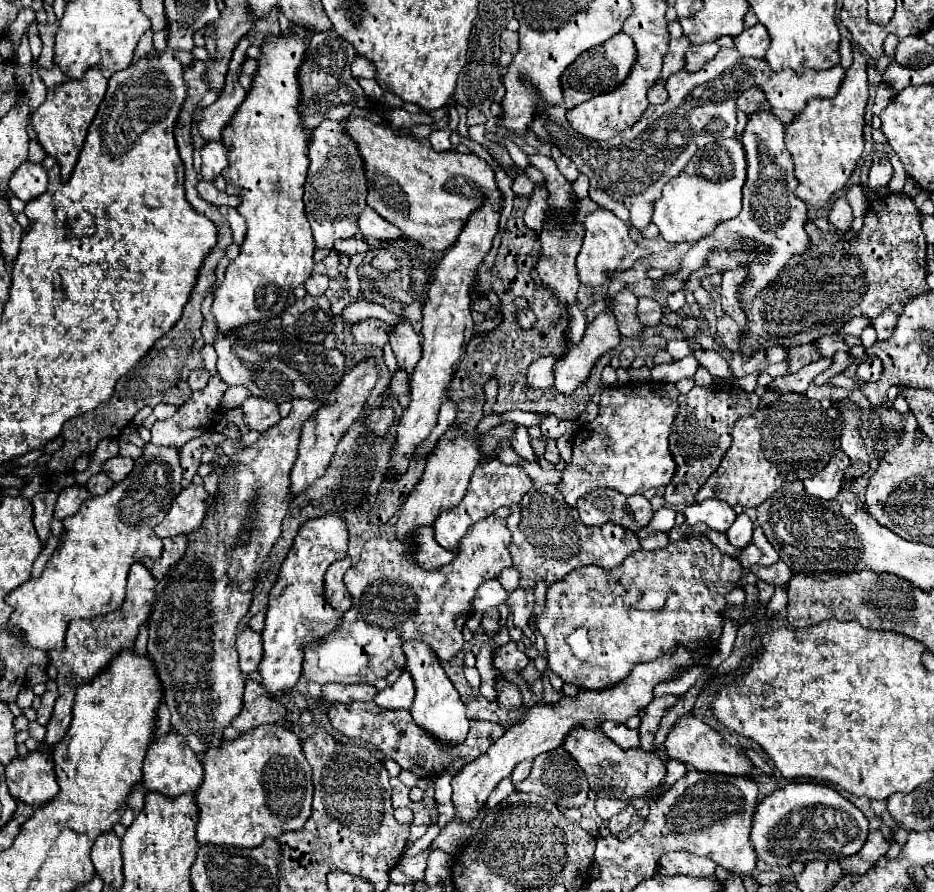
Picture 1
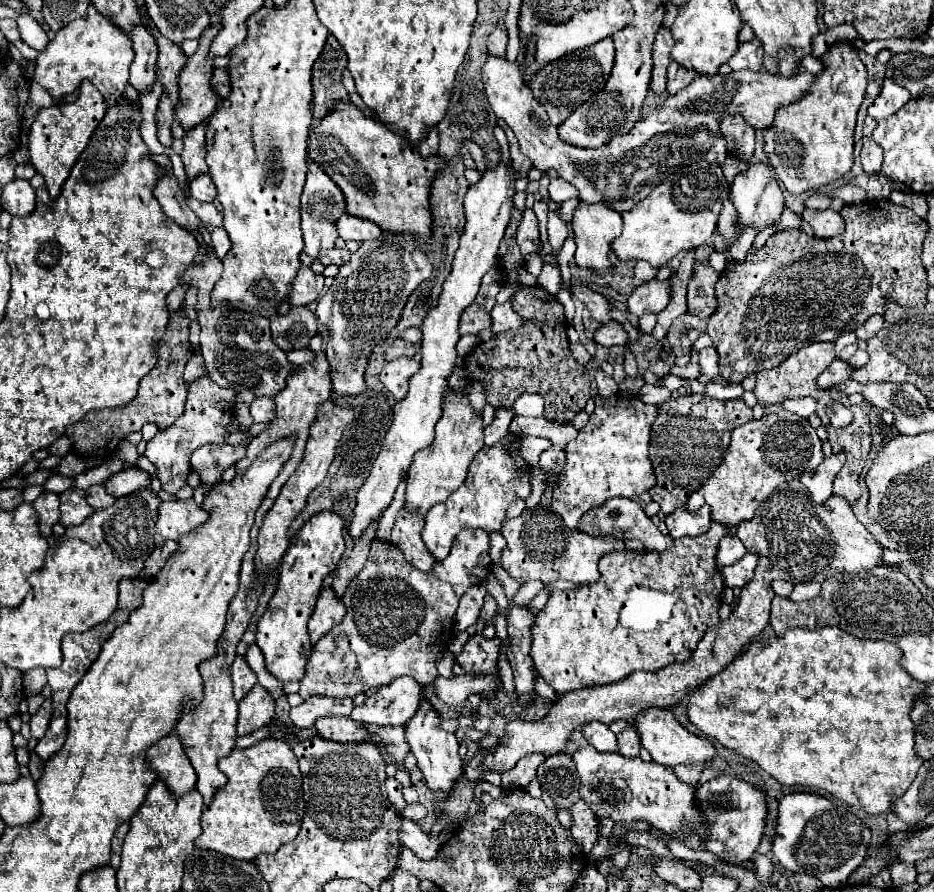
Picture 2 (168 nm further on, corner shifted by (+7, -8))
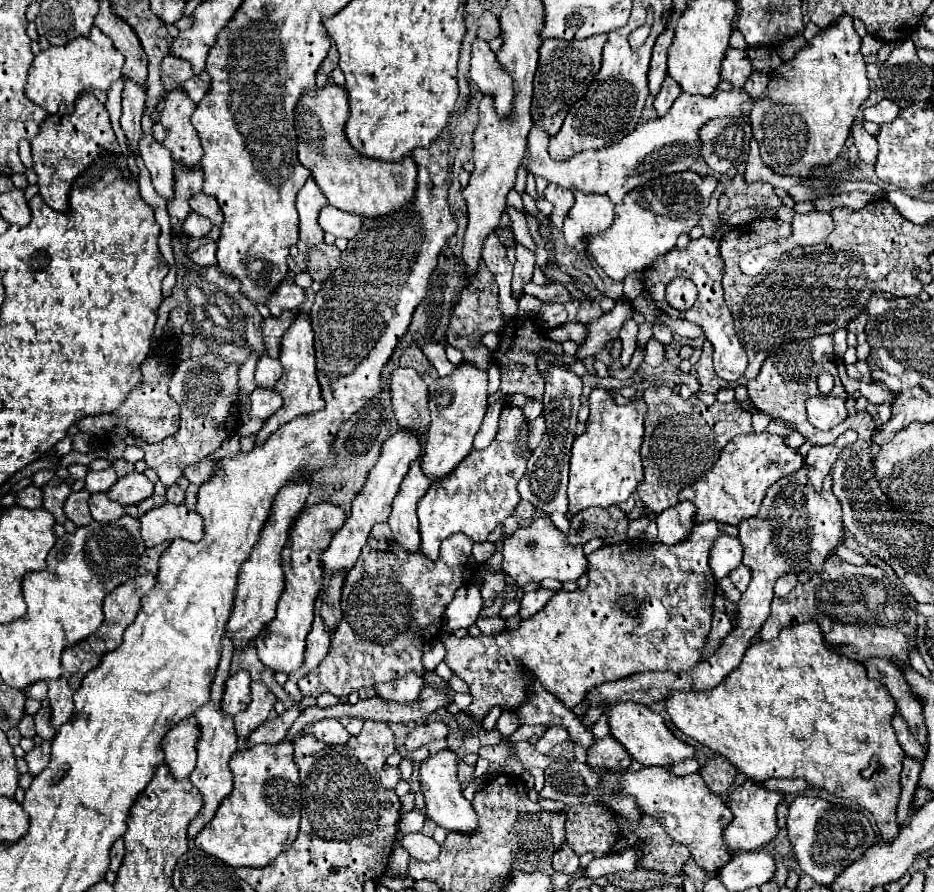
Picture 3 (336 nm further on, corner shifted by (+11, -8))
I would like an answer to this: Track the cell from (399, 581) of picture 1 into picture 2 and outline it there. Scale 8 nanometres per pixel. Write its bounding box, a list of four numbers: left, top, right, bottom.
[300,530,492,698]

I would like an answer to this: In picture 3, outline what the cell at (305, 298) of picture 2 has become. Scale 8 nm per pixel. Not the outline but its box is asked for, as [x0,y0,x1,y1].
[266,272,308,316]

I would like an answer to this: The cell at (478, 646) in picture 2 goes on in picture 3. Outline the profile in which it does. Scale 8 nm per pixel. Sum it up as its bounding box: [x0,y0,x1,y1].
[444,522,738,718]

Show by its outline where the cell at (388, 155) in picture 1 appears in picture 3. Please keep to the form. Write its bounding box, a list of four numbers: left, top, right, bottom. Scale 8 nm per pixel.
[296,84,418,218]

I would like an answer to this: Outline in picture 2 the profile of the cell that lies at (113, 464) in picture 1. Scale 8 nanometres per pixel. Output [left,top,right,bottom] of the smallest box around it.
[104,468,152,498]

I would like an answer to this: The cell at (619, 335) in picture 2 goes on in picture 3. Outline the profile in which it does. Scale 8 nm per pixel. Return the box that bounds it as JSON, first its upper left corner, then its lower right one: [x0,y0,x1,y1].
[548,322,588,344]

